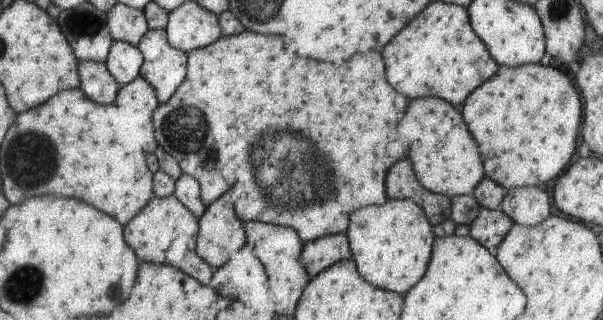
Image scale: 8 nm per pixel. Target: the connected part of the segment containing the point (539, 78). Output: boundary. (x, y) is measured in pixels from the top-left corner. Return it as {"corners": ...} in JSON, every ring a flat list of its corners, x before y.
{"corners":[[540,63,500,67,492,79,482,83,480,89,472,91,472,95,468,95,464,101,464,121,478,143,485,177,507,190,524,186,544,187,548,181,556,179,560,171,568,168,572,153,578,145,582,117,582,101,572,80,560,69,542,66]]}

